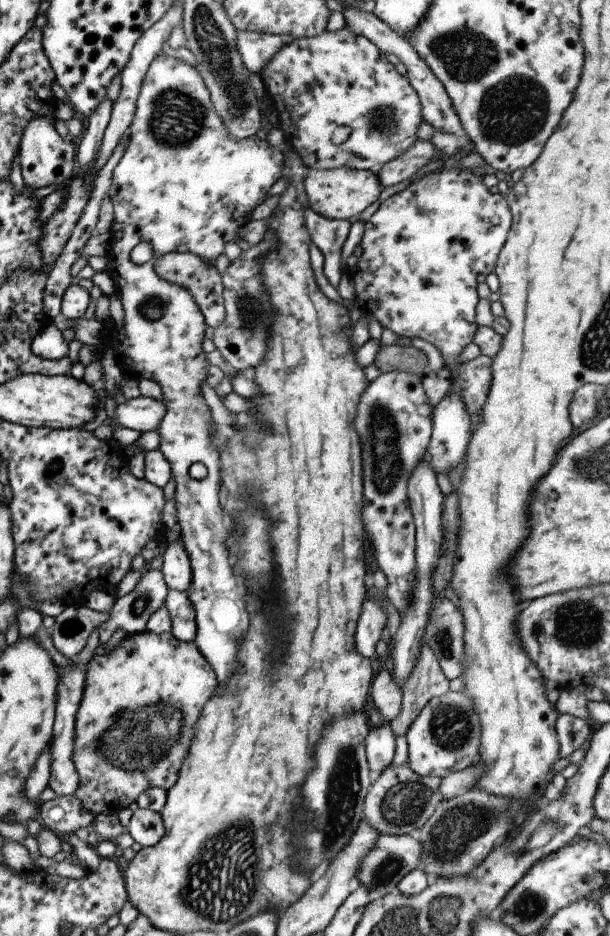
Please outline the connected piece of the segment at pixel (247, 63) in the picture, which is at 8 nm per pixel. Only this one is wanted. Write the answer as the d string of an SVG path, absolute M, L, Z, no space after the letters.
M237 31L235 50L247 71L260 75L267 62L290 40L287 34Z

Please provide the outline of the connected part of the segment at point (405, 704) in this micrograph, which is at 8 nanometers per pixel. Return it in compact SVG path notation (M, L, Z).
M425 638L419 642L417 660L413 664L411 674L405 678L400 687L402 699L399 714L388 722L391 732L397 736L403 736L409 728L409 724L421 712L421 709L431 698L441 696L447 692L449 683L439 668L438 660L427 646Z

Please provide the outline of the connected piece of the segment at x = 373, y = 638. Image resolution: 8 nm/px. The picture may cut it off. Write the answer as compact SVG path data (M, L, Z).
M364 596L354 630L355 650L363 658L371 658L375 653L375 644L382 637L381 632L386 626L386 618L383 606Z

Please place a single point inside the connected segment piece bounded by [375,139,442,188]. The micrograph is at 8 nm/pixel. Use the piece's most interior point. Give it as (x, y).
(421, 153)

